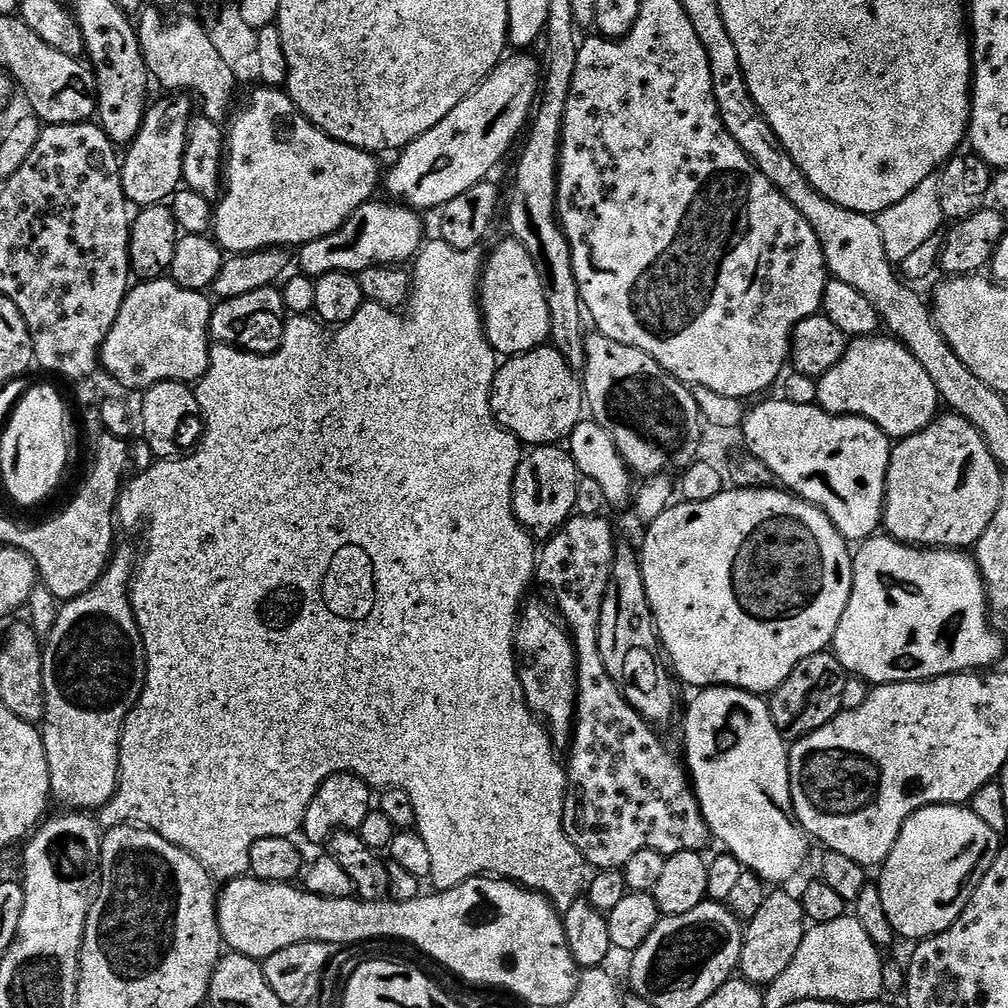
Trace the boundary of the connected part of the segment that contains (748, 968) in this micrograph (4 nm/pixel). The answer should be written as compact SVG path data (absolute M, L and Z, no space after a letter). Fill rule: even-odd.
M788 890L769 891L766 902L758 909L758 914L747 921L744 928L744 945L740 955L739 975L749 984L767 986L773 984L786 971L786 966L794 962L794 954L798 954L798 946L802 946L802 938L806 931L804 907L799 899Z

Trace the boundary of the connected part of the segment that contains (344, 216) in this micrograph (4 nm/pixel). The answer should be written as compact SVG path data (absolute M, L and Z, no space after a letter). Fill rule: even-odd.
M260 86L257 92L248 100L248 109L231 117L230 125L226 132L226 167L222 172L222 195L214 208L214 239L221 249L228 254L243 254L246 252L261 252L263 248L287 249L287 244L299 246L308 244L311 240L322 238L326 234L334 234L340 229L354 210L377 195L376 187L382 184L382 168L375 155L363 152L361 148L355 148L349 144L338 142L333 136L328 136L321 128L315 128L313 124L297 110L295 104L287 94L276 86Z

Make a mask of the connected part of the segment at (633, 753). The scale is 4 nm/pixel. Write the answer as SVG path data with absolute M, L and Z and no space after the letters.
M579 514L573 515L568 523L555 533L547 541L548 544L543 545L542 551L538 556L536 566L536 580L539 583L544 583L548 587L550 595L556 599L556 604L560 607L560 612L564 615L563 623L566 625L568 632L571 635L572 642L576 648L577 660L577 700L576 700L576 715L575 724L573 726L572 742L570 751L566 756L566 775L568 777L568 795L564 798L564 829L570 838L570 842L574 842L578 846L578 850L584 855L584 859L589 865L596 870L620 870L623 869L626 862L630 862L630 858L634 858L634 854L638 854L638 850L654 850L661 852L666 858L674 854L682 854L683 852L699 852L705 851L704 847L708 843L713 843L714 837L706 818L700 809L700 803L696 797L695 791L690 783L690 777L681 753L676 752L672 748L668 748L668 744L659 736L657 729L648 721L643 720L639 714L624 700L620 689L617 688L614 678L610 678L610 674L606 670L606 666L602 662L602 654L598 646L598 634L600 633L600 611L602 610L602 598L606 594L607 584L611 580L612 563L615 560L615 550L617 541L612 540L612 528L607 524L607 519L604 516L582 516Z

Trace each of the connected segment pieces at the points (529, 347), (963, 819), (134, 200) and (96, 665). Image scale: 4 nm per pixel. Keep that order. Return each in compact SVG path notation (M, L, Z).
M507 238L492 253L487 253L478 280L478 303L484 322L484 335L494 351L504 358L533 352L547 345L551 334L550 310L547 309L542 281L526 246Z
M935 804L929 808L917 810L902 826L902 830L898 834L898 842L894 842L890 854L885 858L882 867L879 869L879 872L881 872L880 877L878 877L878 883L882 894L882 906L886 909L886 918L890 918L890 926L896 931L897 937L904 939L905 936L906 939L912 940L911 942L919 942L928 939L930 936L942 934L942 930L950 927L962 914L962 910L966 910L966 906L970 902L978 882L982 882L986 870L990 870L997 852L1002 847L1002 841L1000 840L1001 837L994 830L990 830L990 826L986 826L986 822L982 822L982 818L978 818L978 814L974 814L971 807L958 804Z
M176 94L168 99L172 100L165 104L153 103L149 107L138 134L127 145L128 153L122 156L122 190L129 205L137 209L153 208L156 204L171 201L184 179L182 158L188 141L188 128L194 119L193 101L184 94Z
M119 554L113 555L111 563L101 574L101 578L88 592L80 597L60 604L60 613L54 622L54 630L46 637L44 649L44 693L46 694L46 710L42 721L42 735L44 737L44 749L46 750L46 762L50 766L50 786L52 787L51 799L56 800L68 810L99 810L112 800L120 784L120 735L124 729L124 719L130 714L130 710L140 701L142 690L146 686L146 674L148 673L148 660L144 656L144 643L140 627L136 621L136 615L132 609L130 585L134 575L134 564Z

